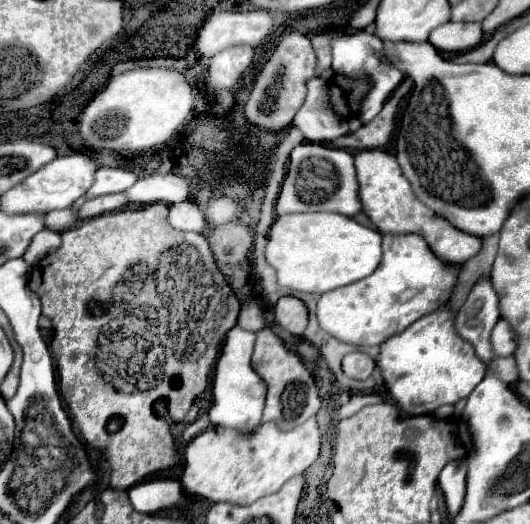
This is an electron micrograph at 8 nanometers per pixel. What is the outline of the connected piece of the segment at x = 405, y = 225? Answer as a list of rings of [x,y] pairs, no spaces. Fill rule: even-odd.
[[[372,149],[356,153],[354,159],[358,177],[358,199],[362,203],[362,211],[376,225],[380,235],[416,233],[424,237],[430,251],[434,251],[438,259],[442,259],[448,265],[454,265],[456,269],[460,269],[470,257],[474,257],[480,251],[482,239],[466,235],[456,227],[450,227],[450,223],[446,223],[442,217],[436,217],[434,211],[430,211],[430,207],[426,207],[412,195],[412,187],[410,183],[406,183],[406,177],[402,175],[394,155],[380,149]]]

